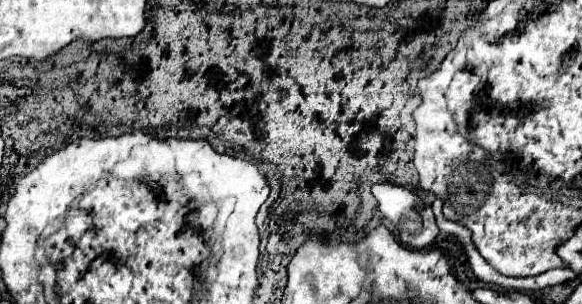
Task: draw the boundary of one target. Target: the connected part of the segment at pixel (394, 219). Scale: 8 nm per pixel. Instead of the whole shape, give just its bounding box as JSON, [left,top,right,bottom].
[372,184,438,250]

